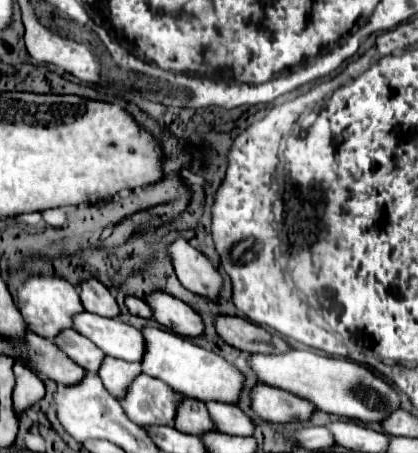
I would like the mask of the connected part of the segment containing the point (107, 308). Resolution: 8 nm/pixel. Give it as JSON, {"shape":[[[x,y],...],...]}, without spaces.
{"shape":[[[87,278],[79,282],[79,298],[87,312],[107,316],[107,318],[115,318],[119,314],[119,306],[111,296],[109,288],[103,286],[97,278]]]}

